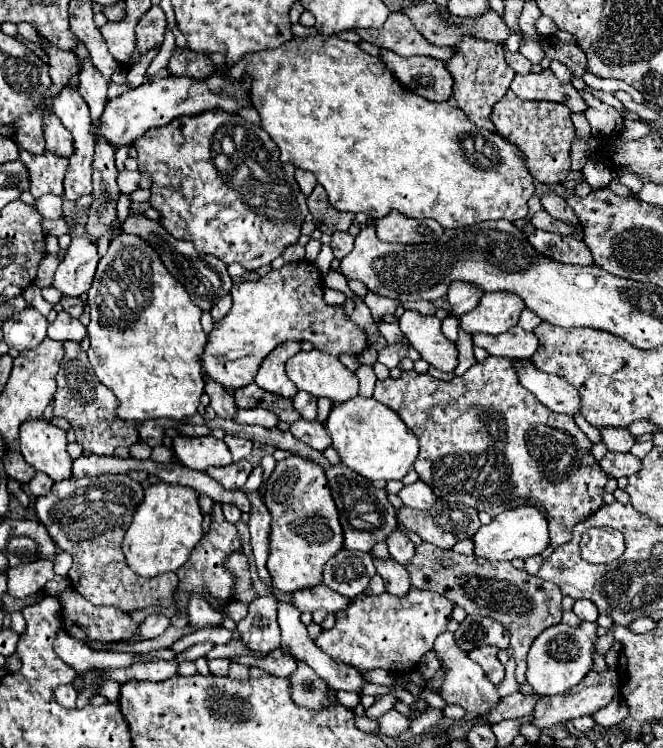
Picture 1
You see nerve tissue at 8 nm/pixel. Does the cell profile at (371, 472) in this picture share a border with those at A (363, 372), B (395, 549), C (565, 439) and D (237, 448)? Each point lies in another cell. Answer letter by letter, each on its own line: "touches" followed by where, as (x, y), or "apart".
A: touches (364, 396)
B: apart
C: touches (404, 423)
D: apart

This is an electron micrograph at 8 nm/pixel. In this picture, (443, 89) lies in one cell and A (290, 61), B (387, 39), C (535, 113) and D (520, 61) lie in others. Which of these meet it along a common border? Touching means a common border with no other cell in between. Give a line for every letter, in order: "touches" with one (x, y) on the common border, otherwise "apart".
A: touches (409, 89)
B: touches (413, 55)
C: apart
D: apart

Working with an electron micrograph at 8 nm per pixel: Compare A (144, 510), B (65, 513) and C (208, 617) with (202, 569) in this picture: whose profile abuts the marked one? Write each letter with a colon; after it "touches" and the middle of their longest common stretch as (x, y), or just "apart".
A: touches (191, 553)
B: touches (177, 581)
C: touches (191, 598)

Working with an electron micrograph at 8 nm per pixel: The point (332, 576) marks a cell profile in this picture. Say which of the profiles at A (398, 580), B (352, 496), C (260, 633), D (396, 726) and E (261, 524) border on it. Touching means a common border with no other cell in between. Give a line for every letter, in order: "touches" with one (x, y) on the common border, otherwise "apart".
A: touches (373, 564)
B: touches (357, 550)
C: apart
D: apart
E: apart

